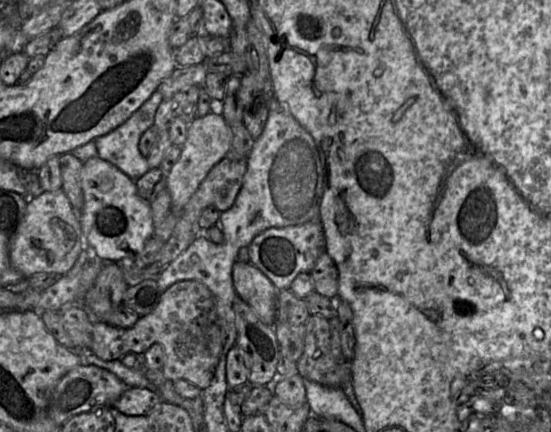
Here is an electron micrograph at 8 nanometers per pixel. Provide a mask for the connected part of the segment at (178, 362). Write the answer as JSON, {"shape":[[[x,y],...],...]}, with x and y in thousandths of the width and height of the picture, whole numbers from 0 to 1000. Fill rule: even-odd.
{"shape":[[[327,650],[296,676],[283,713],[254,734],[238,759],[172,743],[162,813],[185,833],[203,836],[218,833],[236,815],[258,824],[278,796],[292,796],[298,808],[296,868],[314,884],[338,880],[374,900],[385,882],[408,792],[408,771],[392,750],[392,738],[390,694],[381,671],[361,650]]]}

